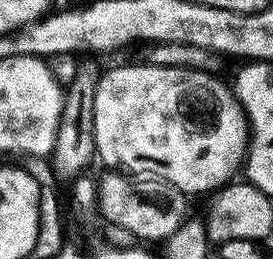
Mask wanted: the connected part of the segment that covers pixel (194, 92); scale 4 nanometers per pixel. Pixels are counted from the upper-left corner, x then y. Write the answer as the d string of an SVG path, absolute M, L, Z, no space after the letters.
M148 63L141 65L119 65L116 69L111 69L107 74L105 72L98 78L98 85L95 86L93 94L93 106L95 108L95 128L94 128L94 152L98 160L101 159L105 164L111 165L116 161L128 174L135 173L156 173L168 185L173 185L181 190L182 193L194 195L194 193L207 193L210 189L218 190L224 186L235 168L244 164L247 156L247 147L249 144L249 126L247 124L247 114L244 113L242 105L239 104L239 98L235 96L230 88L227 89L214 77L210 71L202 69L175 68L173 66L155 66Z

